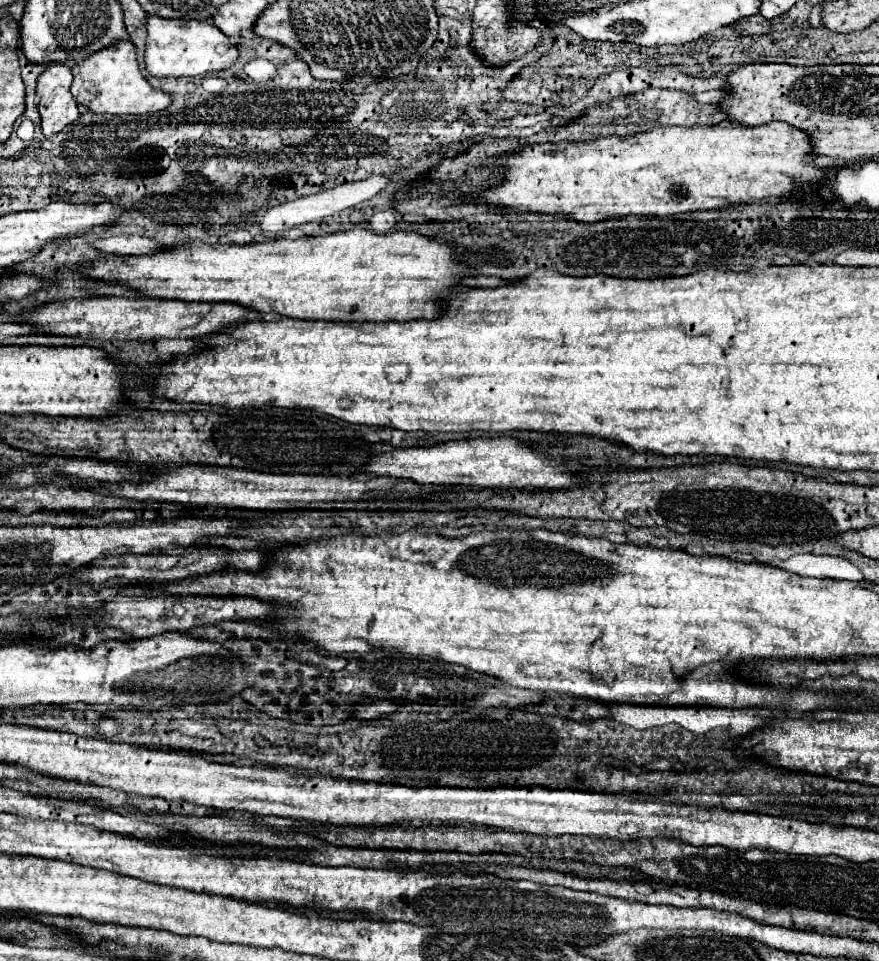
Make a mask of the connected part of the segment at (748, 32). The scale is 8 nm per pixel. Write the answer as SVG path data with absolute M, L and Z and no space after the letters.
M756 14L752 18L742 18L740 22L736 22L736 26L732 26L732 30L738 36L764 36L770 32L770 20Z

